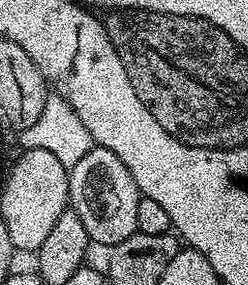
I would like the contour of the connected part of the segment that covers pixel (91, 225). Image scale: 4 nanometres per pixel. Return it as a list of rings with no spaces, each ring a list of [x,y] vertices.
[[[94,147],[69,169],[69,202],[71,211],[79,214],[90,241],[94,245],[112,246],[131,238],[137,231],[135,214],[139,211],[142,194],[135,178],[111,150]]]

